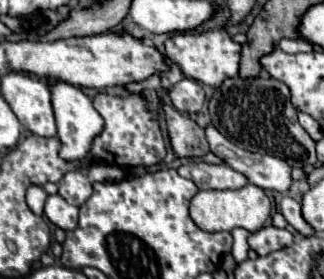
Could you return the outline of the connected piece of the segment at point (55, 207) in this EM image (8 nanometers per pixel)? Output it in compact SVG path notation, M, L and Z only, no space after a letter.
M58 194L48 196L46 206L44 206L44 214L52 224L56 224L62 230L74 230L78 224L78 206L68 204Z

